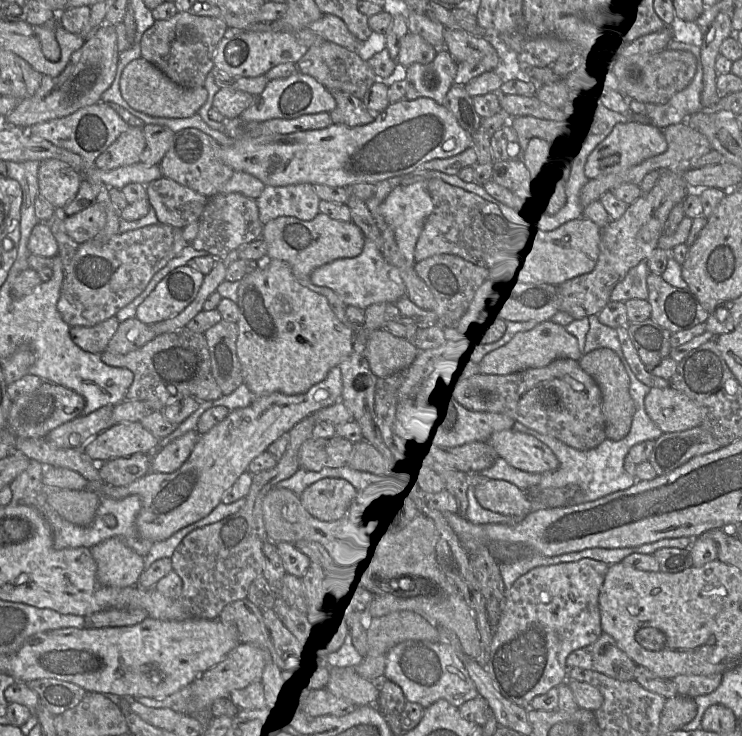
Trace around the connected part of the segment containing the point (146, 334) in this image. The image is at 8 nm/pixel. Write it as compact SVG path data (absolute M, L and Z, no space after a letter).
M133 317L119 323L118 329L109 341L106 350L115 354L127 354L144 346L156 337L152 325Z

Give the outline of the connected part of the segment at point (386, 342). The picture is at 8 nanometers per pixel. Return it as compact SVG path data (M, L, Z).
M381 328L370 333L365 356L373 374L381 378L405 370L418 352L419 349L410 341Z

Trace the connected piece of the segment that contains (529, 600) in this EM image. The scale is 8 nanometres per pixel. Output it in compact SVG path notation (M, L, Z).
M591 558L580 559L575 562L559 563L555 565L538 566L527 574L522 576L513 584L510 590L506 590L505 607L500 620L494 629L492 643L490 646L490 655L486 664L486 670L489 673L495 688L511 702L529 708L534 697L547 693L551 688L558 687L568 679L567 657L570 653L597 641L602 635L601 617L599 609L599 596L603 586L609 564Z

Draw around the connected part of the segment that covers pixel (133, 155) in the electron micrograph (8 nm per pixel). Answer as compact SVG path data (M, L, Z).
M130 126L95 160L95 166L101 170L113 170L119 167L137 164L146 146L142 127Z

